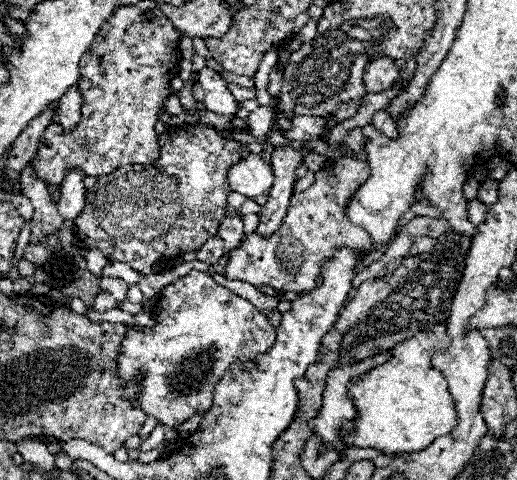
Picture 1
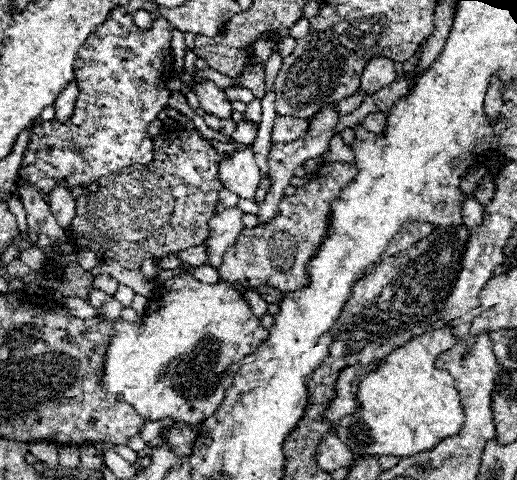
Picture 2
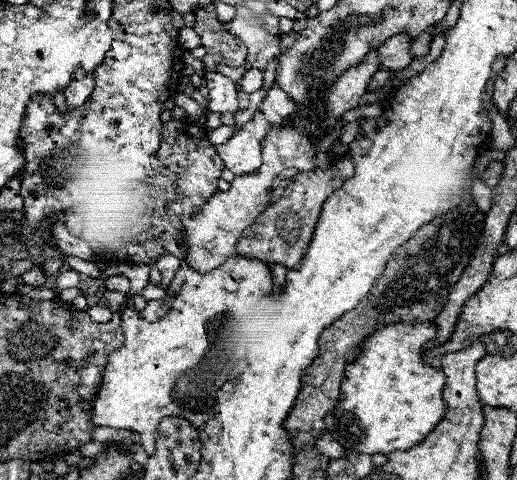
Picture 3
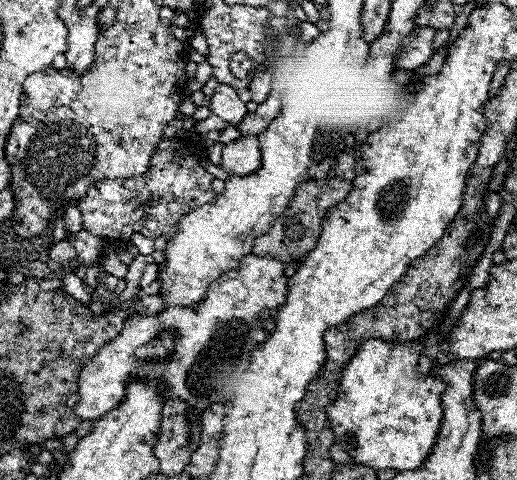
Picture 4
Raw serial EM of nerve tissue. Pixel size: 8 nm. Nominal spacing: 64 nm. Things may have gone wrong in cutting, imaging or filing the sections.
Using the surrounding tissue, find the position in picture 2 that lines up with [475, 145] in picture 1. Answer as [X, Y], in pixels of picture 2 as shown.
[467, 147]

